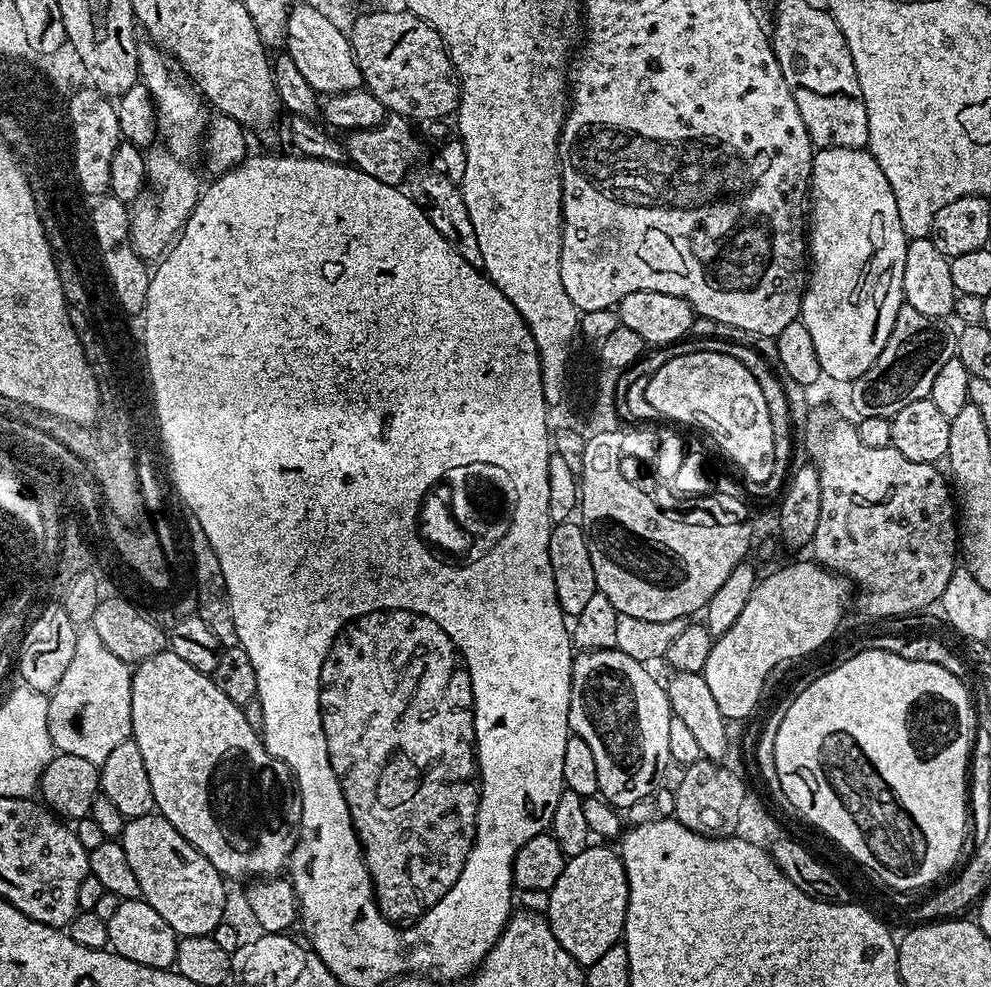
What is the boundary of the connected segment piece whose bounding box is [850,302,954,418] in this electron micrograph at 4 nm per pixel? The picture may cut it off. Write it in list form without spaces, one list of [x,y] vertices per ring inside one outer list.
[[[906,302],[900,305],[898,318],[894,318],[894,330],[890,330],[890,338],[886,338],[886,346],[882,346],[882,354],[874,358],[874,366],[866,370],[856,380],[851,381],[852,388],[852,408],[856,411],[857,417],[861,416],[887,416],[892,417],[902,410],[902,406],[910,406],[910,402],[927,400],[931,397],[934,377],[938,370],[942,370],[942,362],[946,362],[954,355],[954,336],[943,319],[935,316],[927,316],[914,310]]]

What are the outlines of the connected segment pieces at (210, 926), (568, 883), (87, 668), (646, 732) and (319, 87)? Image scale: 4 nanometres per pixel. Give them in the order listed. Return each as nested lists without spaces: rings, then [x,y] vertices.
[[[149,814],[125,819],[118,839],[138,878],[141,897],[166,918],[177,937],[211,936],[219,924],[225,923],[224,907],[228,904],[225,877],[164,816]]]
[[[596,843],[582,854],[567,857],[558,882],[546,893],[550,930],[558,938],[558,946],[581,966],[598,962],[610,946],[621,943],[626,922],[628,883],[624,863],[615,847],[603,848],[603,843]]]
[[[84,630],[77,635],[74,658],[70,658],[59,686],[48,696],[48,730],[57,753],[78,754],[78,758],[99,766],[114,746],[131,737],[132,673],[129,665],[102,644],[98,634]]]
[[[616,647],[581,651],[572,661],[568,727],[571,735],[589,744],[598,770],[599,795],[617,810],[649,799],[670,759],[672,707],[665,685],[647,670]]]
[[[303,2],[297,3],[297,8],[293,7],[288,13],[286,54],[317,94],[352,92],[364,83],[352,53],[351,39],[325,15],[318,14],[317,10]]]

